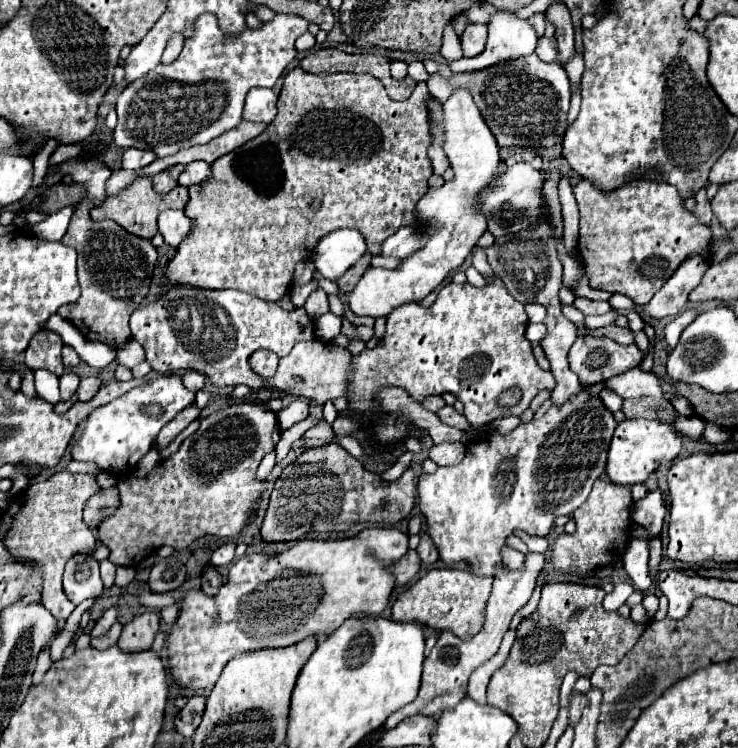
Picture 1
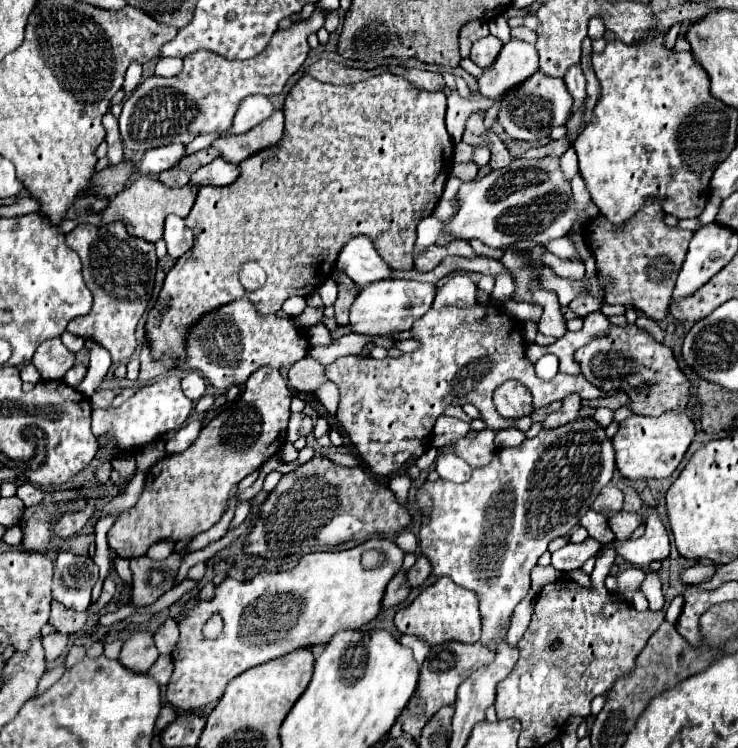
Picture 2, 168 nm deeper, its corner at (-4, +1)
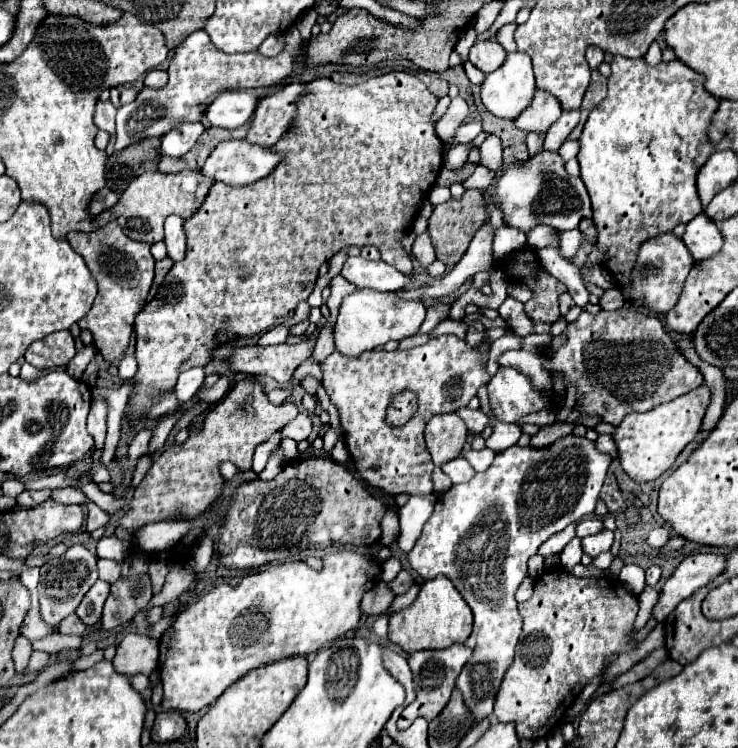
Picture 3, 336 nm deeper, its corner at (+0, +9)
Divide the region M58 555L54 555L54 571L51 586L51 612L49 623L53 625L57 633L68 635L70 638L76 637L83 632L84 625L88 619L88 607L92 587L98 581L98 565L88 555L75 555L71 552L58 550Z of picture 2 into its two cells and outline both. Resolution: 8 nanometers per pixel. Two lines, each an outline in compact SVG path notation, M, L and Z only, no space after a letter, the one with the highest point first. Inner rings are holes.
M58 551L58 555L53 557L56 561L51 586L52 602L57 601L68 610L87 611L92 587L99 579L99 567L88 555Z
M54 601L51 604L49 623L54 626L57 633L74 638L78 633L83 632L88 614L87 611L77 612L68 610L66 607L61 606L61 603Z

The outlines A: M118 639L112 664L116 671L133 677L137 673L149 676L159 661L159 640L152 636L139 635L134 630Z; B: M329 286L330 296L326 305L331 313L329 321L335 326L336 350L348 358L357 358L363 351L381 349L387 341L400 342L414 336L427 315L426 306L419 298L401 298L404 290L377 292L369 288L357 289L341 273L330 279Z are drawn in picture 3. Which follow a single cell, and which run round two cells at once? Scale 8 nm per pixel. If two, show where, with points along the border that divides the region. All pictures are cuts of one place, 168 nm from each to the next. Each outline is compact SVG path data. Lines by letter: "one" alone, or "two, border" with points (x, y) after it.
A: one
B: two, border (356, 290), (350, 292), (341, 301), (334, 324)

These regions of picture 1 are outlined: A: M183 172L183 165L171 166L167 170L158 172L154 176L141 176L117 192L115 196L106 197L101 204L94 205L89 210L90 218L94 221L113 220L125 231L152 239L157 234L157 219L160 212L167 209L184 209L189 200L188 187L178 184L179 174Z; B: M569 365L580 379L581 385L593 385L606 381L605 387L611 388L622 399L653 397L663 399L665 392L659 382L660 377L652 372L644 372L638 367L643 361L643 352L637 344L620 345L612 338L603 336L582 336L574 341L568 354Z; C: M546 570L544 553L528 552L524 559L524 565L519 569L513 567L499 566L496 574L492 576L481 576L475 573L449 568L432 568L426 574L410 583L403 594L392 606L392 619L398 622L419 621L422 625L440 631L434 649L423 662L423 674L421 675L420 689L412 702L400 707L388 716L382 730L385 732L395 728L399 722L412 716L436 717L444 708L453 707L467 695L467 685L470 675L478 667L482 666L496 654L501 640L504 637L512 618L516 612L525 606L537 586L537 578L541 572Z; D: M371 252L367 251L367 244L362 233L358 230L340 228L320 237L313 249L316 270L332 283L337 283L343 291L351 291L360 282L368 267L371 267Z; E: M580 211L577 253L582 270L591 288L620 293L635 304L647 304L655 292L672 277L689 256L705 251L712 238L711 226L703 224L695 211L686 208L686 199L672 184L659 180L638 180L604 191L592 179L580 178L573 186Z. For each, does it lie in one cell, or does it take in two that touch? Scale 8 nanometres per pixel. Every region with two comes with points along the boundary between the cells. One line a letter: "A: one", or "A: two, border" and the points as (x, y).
A: two, border (151, 177), (152, 187), (159, 193), (166, 193), (176, 185), (179, 185)
B: two, border (637, 366), (635, 365), (626, 371), (621, 371), (606, 381)
C: two, border (493, 577), (484, 607), (482, 626), (477, 632), (463, 639), (449, 629), (440, 631)
D: two, border (367, 251), (351, 266), (337, 282)
E: one

